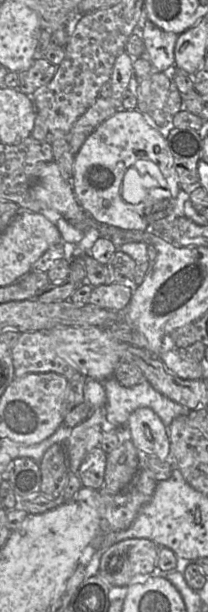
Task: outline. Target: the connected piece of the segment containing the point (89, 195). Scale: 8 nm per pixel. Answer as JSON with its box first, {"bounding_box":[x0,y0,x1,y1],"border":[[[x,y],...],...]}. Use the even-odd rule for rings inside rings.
{"bounding_box":[71,109,185,231],"border":[[[119,109],[87,137],[75,155],[71,184],[76,200],[88,216],[98,223],[123,230],[145,231],[149,224],[170,214],[173,209],[176,216],[181,216],[184,211],[185,191],[180,188],[168,141],[158,130],[148,125],[137,109]],[[139,159],[148,159],[154,163],[148,174],[169,194],[165,207],[157,212],[152,212],[152,208],[163,201],[141,200],[137,204],[130,204],[121,197],[124,175]]]}

